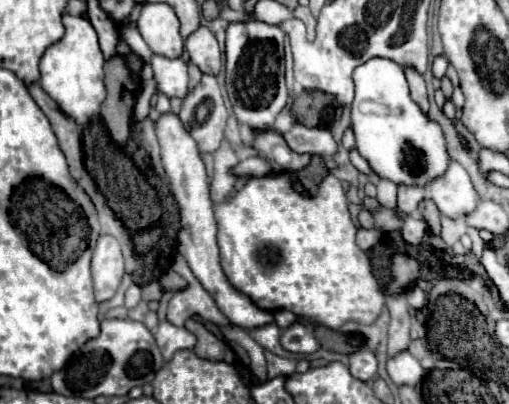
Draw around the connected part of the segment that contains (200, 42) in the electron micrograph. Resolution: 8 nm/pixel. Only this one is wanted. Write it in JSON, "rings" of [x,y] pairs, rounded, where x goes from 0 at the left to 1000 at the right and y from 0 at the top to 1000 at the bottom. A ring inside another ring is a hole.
{"rings":[[[391,67],[363,97],[363,121],[371,126],[375,156],[383,156],[395,181],[426,186],[434,171],[434,126],[422,87],[407,67]]]}

